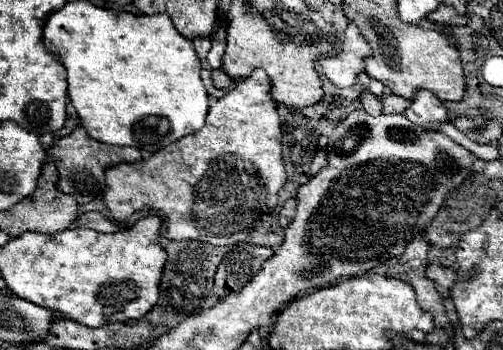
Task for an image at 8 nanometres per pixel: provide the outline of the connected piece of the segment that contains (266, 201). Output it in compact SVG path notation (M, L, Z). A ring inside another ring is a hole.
M255 69L251 77L243 79L233 91L225 93L213 107L205 125L177 143L153 153L147 161L119 163L105 169L103 203L115 221L127 221L133 211L159 211L167 221L167 237L173 241L197 239L213 245L233 245L247 241L251 231L247 227L261 221L277 205L277 193L285 185L285 169L281 159L281 119L275 101L269 93L269 79L263 69Z

